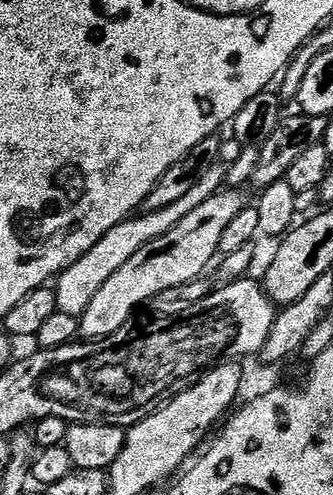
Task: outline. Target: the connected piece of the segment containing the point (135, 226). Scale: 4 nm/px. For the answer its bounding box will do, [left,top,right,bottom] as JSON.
[61,164,226,319]

